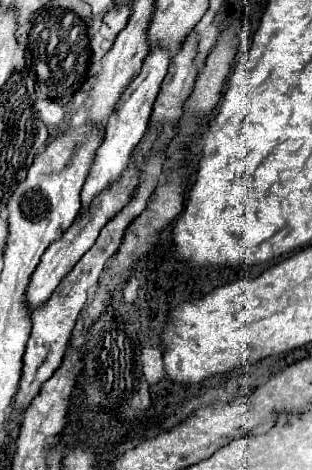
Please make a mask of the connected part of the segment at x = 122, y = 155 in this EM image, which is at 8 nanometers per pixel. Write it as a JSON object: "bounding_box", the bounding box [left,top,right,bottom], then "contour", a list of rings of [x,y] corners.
{"bounding_box":[82,46,170,208],"contour":[[[154,46],[150,50],[150,54],[146,56],[144,64],[142,64],[142,70],[140,74],[136,76],[136,80],[132,80],[132,84],[128,84],[128,88],[122,92],[112,116],[108,118],[108,124],[106,124],[106,140],[104,144],[98,148],[98,154],[94,158],[94,164],[92,164],[92,170],[90,170],[90,176],[84,184],[84,190],[82,190],[82,208],[90,206],[92,198],[102,192],[104,188],[108,188],[120,174],[122,170],[126,168],[130,156],[132,156],[132,150],[136,148],[136,144],[142,140],[142,136],[146,134],[146,128],[148,128],[148,120],[150,120],[150,114],[152,114],[152,106],[154,106],[154,100],[158,96],[158,90],[160,90],[160,84],[168,72],[168,64],[170,64],[170,52],[160,48],[160,46]]]}

